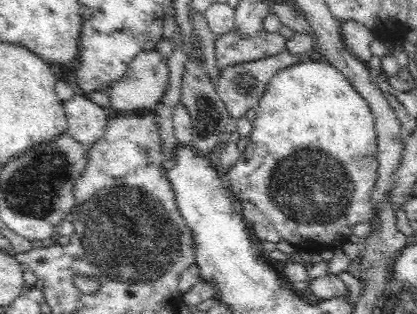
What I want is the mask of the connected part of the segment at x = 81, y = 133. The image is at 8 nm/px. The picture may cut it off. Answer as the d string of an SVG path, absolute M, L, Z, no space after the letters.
M74 95L63 102L63 108L67 117L67 132L74 141L85 148L92 145L104 133L109 118L104 107L84 95Z

